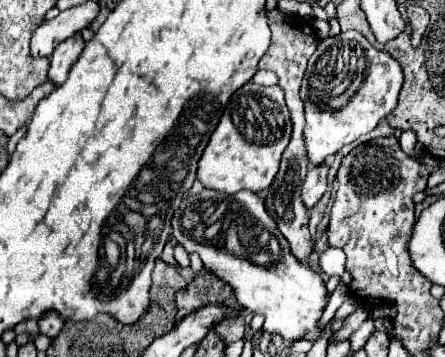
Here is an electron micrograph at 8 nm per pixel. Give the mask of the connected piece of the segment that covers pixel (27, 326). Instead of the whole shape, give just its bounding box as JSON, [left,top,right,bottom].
[16,321,38,341]

